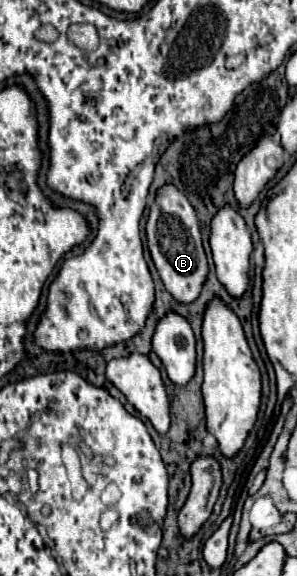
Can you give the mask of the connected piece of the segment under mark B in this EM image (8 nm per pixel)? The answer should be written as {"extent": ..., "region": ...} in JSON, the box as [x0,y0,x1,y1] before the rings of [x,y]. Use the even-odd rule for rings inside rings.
{"extent":[146,185,208,303],"region":[[[164,185],[158,191],[156,201],[150,207],[146,235],[148,235],[148,249],[152,255],[152,261],[160,273],[160,279],[166,291],[178,303],[196,301],[208,277],[208,261],[202,249],[202,235],[200,235],[196,213],[190,201],[186,199],[186,195],[174,189],[174,185]]]}

